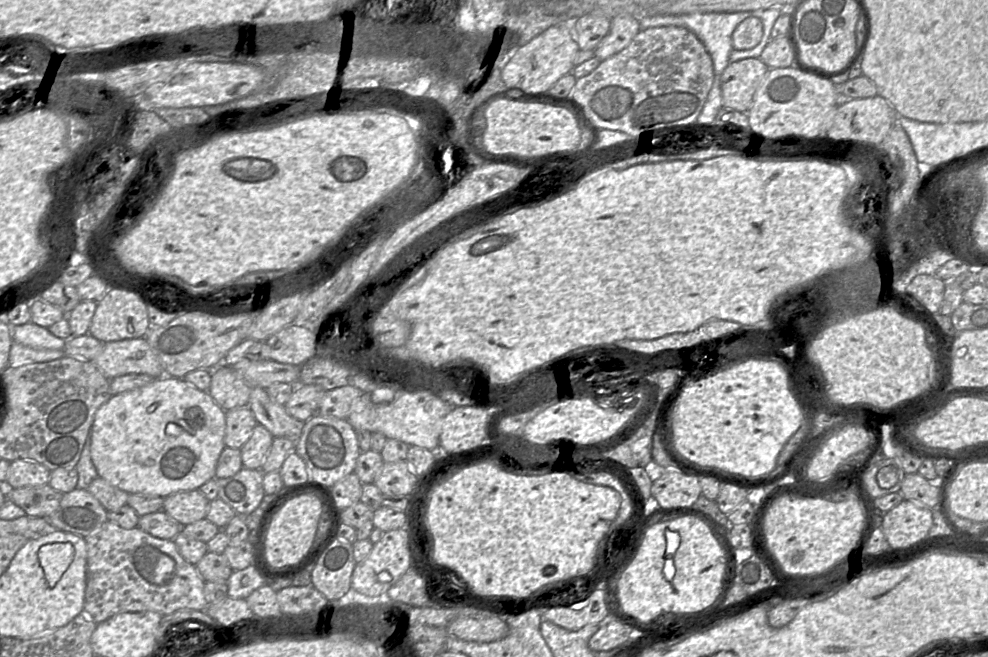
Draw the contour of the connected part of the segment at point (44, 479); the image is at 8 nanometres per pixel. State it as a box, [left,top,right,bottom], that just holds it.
[4,459,50,489]

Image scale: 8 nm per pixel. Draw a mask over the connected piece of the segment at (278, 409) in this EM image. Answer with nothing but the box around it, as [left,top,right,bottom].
[248,387,304,439]

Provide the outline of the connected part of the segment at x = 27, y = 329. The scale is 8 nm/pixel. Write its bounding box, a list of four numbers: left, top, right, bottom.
[12,322,66,349]

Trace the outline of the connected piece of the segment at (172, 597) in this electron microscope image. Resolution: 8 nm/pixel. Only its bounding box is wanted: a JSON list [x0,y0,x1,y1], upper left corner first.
[83,520,208,624]

